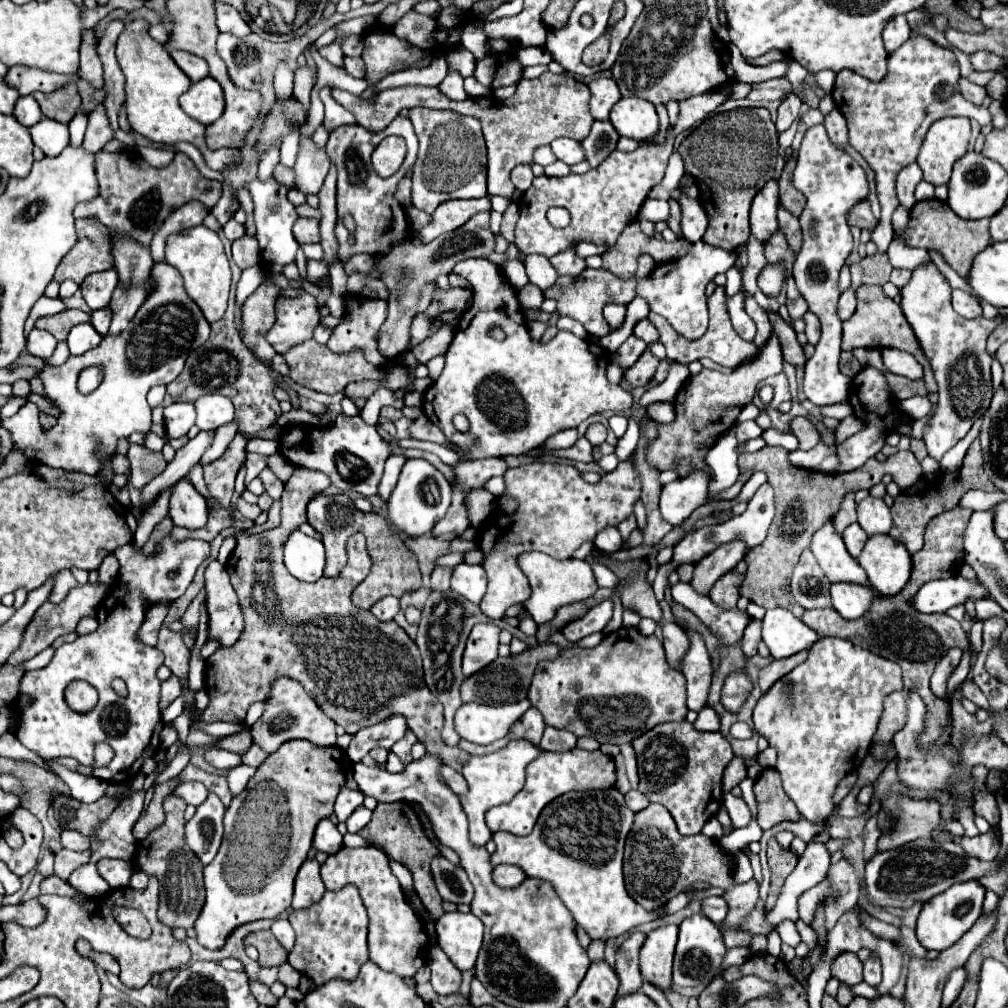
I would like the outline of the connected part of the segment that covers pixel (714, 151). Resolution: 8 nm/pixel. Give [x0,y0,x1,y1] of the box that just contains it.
[678,108,778,252]

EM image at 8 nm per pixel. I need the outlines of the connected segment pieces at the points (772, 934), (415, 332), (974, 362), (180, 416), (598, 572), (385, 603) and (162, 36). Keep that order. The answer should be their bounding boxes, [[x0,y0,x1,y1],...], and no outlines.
[[767,929,782,957],[410,314,434,350],[900,264,1004,460],[164,404,196,438],[590,562,618,588],[372,596,400,620],[149,24,170,44]]

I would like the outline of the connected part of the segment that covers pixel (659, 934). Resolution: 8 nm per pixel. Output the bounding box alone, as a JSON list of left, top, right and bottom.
[640,924,678,990]

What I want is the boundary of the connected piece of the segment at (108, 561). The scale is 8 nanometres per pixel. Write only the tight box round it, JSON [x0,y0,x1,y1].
[98,555,119,586]

